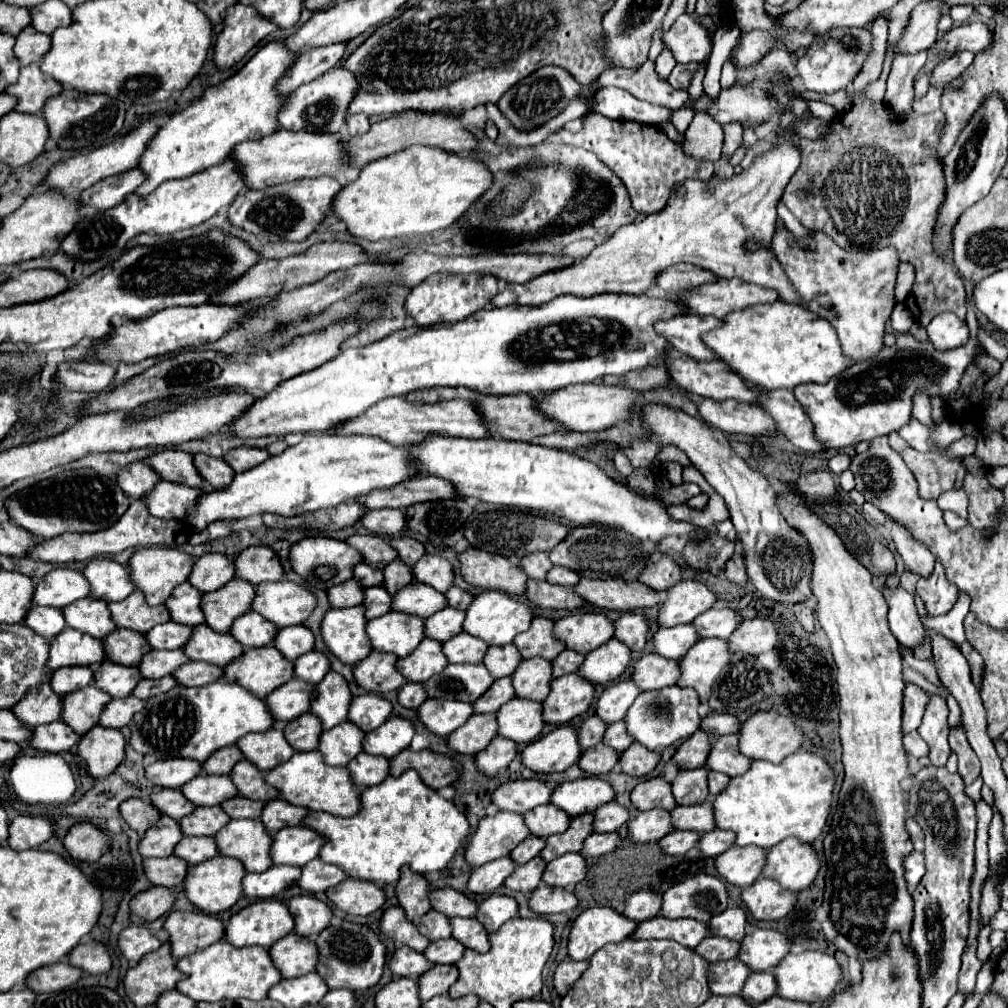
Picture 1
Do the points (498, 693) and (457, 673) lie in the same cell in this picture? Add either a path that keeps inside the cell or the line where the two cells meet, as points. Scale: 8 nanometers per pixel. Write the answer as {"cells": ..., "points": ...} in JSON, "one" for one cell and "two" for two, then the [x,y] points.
{"cells":"two","points":[[471,702],[480,699],[491,687],[494,680]]}

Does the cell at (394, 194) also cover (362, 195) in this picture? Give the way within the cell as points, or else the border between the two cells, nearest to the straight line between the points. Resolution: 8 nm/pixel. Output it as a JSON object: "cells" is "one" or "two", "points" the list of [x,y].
{"cells":"one","points":[[377,195]]}

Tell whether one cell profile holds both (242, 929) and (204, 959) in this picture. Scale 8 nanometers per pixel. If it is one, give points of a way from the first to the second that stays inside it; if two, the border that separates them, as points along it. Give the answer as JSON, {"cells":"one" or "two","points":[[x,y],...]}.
{"cells":"two","points":[[222,939],[225,939],[229,944],[231,944],[231,946],[263,946],[263,948],[269,949]]}

